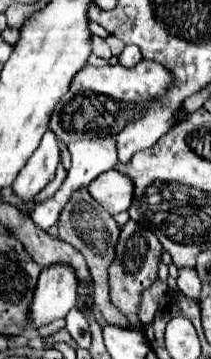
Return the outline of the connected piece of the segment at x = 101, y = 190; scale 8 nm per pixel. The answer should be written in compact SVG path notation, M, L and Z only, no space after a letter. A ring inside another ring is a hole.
M106 171L104 175L98 175L90 183L88 191L110 215L128 211L132 203L132 179L120 175L118 171Z

